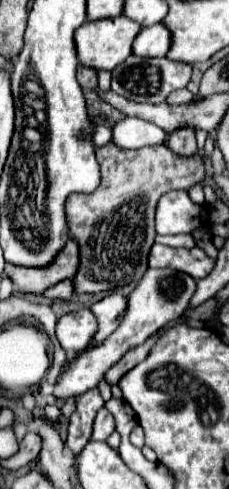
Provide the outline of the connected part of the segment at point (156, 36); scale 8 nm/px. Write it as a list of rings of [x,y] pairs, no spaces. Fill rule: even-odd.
[[[163,23],[143,27],[133,43],[133,53],[139,57],[165,57],[171,49],[171,33]]]

